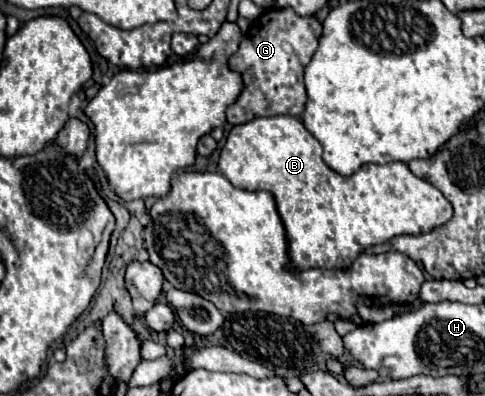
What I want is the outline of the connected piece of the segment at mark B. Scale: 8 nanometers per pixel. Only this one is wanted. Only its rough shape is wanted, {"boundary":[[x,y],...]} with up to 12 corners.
{"boundary":[[296,116],[230,130],[218,160],[268,190],[296,268],[346,268],[452,204],[408,164],[342,176]]}

